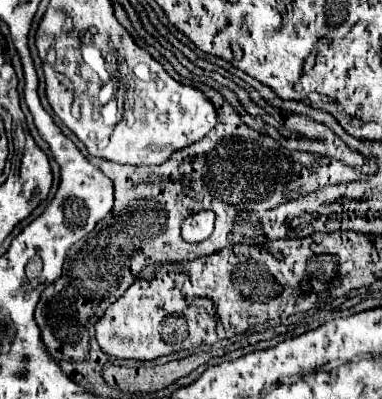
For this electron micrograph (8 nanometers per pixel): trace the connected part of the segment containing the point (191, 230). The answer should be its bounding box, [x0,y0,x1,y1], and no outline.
[181,211,215,243]

